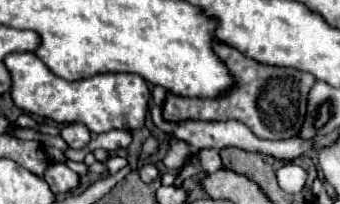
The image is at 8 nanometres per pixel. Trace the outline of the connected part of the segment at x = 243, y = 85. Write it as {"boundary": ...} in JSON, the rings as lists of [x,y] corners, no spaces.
{"boundary":[[[213,42],[213,52],[227,66],[229,74],[235,78],[235,84],[229,94],[217,98],[183,98],[167,92],[163,104],[163,118],[167,122],[181,120],[241,120],[251,128],[257,138],[263,140],[285,140],[299,136],[307,114],[307,96],[315,84],[315,76],[301,72],[297,68],[279,68],[257,64],[255,60],[243,56],[239,50]]]}

